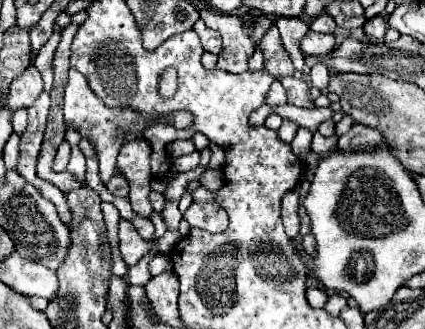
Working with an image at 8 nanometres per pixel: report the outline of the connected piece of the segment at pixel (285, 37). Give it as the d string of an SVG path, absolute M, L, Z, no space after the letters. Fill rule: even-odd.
M276 17L274 25L280 31L284 49L292 55L294 67L304 69L304 53L300 51L300 39L310 31L306 21L300 21L300 17Z

